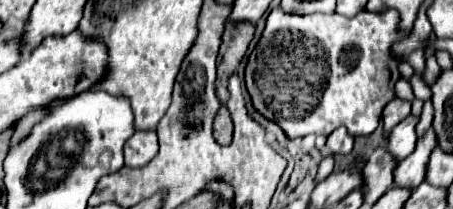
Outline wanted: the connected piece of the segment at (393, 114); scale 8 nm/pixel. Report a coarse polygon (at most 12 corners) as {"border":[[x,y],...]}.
{"border":[[409,101],[389,103],[383,109],[383,139],[411,113]]}

